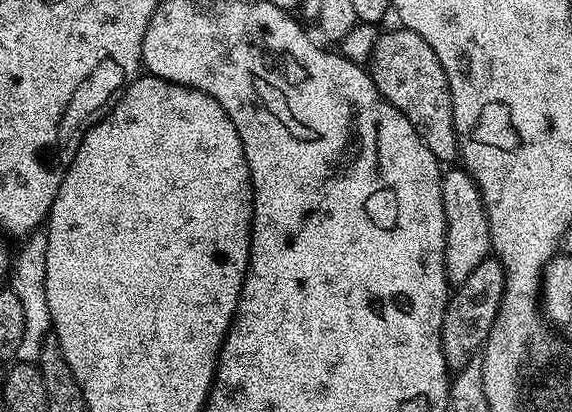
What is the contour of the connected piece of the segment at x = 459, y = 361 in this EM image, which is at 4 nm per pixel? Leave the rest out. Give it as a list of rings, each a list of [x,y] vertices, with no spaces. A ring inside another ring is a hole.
[[[489,259],[478,263],[466,283],[455,286],[451,290],[448,306],[442,319],[442,355],[446,359],[449,370],[460,370],[471,360],[478,357],[488,342],[488,336],[492,330],[492,314],[496,312],[497,302],[502,301],[504,294],[504,268],[502,263],[495,259]]]

